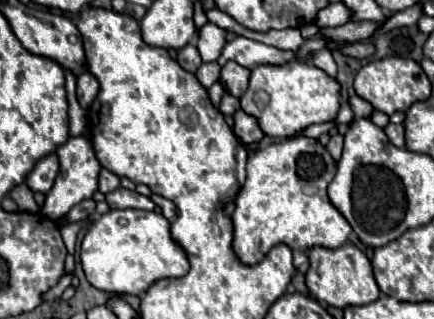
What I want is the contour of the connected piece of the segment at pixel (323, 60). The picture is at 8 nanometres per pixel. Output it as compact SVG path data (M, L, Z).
M323 49L320 51L312 51L310 54L311 64L324 70L326 74L337 77L337 65L333 59L331 51L328 49Z

